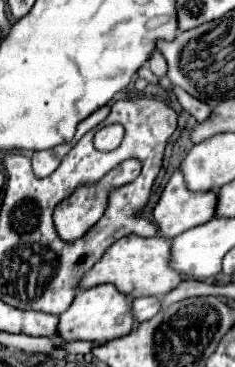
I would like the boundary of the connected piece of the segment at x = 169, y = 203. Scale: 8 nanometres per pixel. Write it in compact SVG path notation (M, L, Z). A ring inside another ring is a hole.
M175 169L153 209L159 233L173 239L191 227L207 223L215 217L215 197L215 191L191 193L183 181L183 173Z

